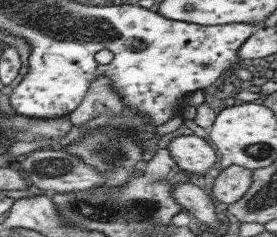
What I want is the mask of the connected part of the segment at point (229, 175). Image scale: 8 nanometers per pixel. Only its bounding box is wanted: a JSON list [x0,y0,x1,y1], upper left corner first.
[211,166,252,203]

